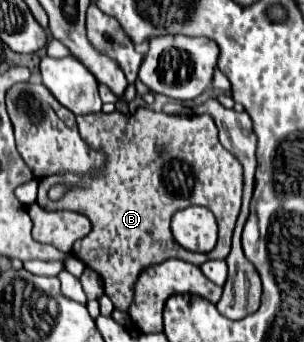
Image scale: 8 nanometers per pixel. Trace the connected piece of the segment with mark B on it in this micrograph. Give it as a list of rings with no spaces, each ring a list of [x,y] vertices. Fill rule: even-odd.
[[[137,109],[133,115],[123,115],[119,111],[113,113],[91,113],[77,117],[79,133],[89,147],[97,147],[109,155],[109,171],[105,171],[105,179],[81,179],[79,175],[51,175],[39,181],[39,197],[37,203],[43,209],[69,209],[83,213],[91,221],[91,233],[79,239],[73,245],[73,255],[81,259],[87,267],[95,269],[101,275],[105,293],[113,301],[113,305],[121,311],[127,311],[135,297],[135,281],[141,271],[157,265],[167,259],[181,259],[193,265],[201,265],[209,259],[225,259],[231,249],[233,227],[241,209],[241,191],[243,191],[243,167],[235,155],[231,155],[217,139],[217,127],[209,115],[193,115],[179,117],[167,113],[155,113],[151,109]],[[157,147],[169,147],[163,155],[157,153]],[[57,183],[69,185],[67,193],[51,201],[47,197],[49,189]],[[189,205],[205,205],[213,211],[219,223],[219,241],[209,253],[193,253],[183,249],[171,235],[171,217],[175,211]]]

